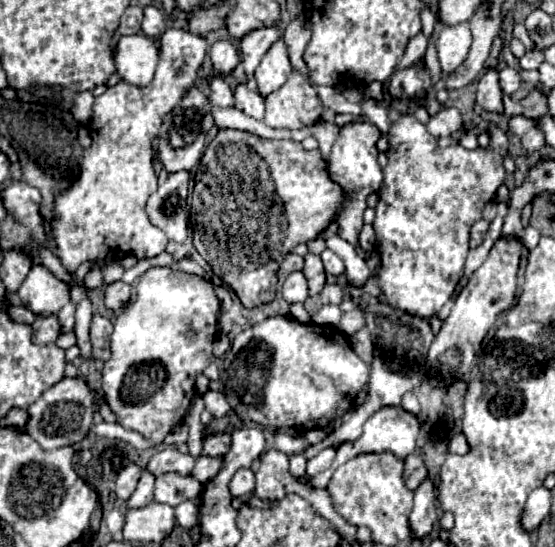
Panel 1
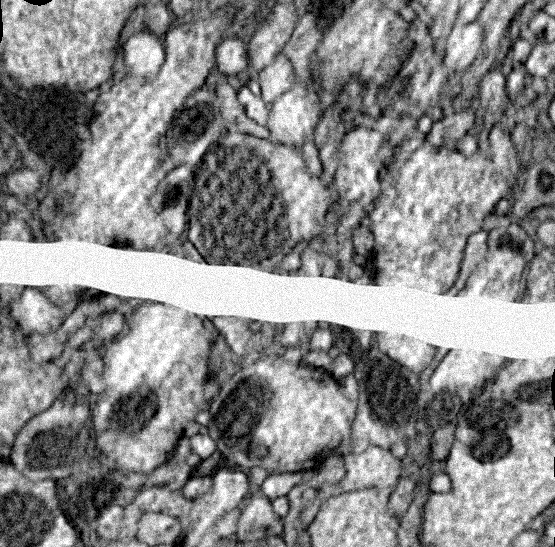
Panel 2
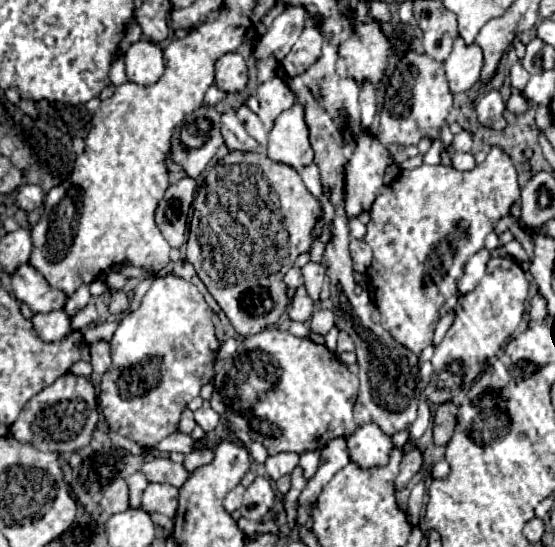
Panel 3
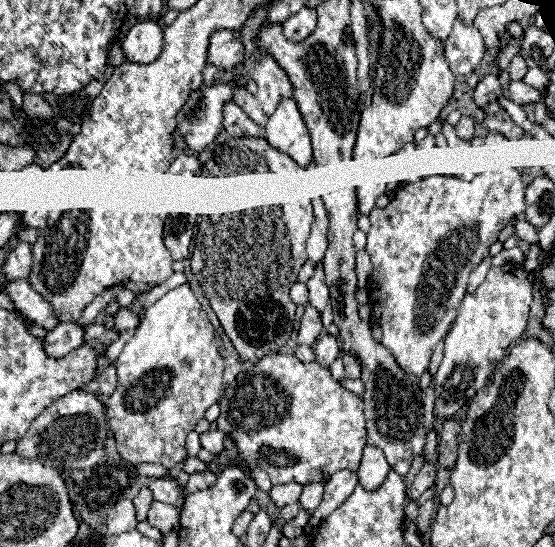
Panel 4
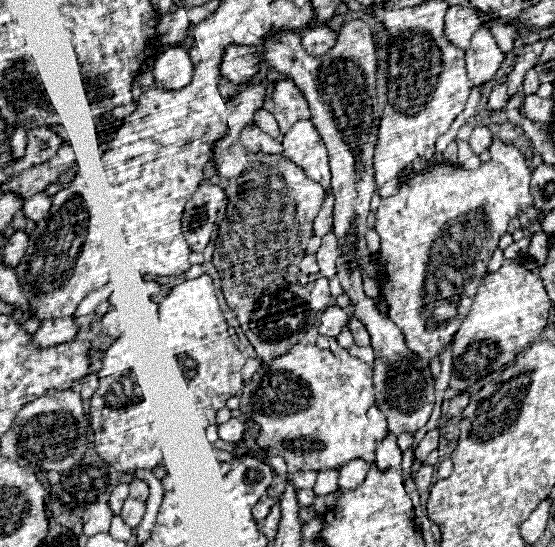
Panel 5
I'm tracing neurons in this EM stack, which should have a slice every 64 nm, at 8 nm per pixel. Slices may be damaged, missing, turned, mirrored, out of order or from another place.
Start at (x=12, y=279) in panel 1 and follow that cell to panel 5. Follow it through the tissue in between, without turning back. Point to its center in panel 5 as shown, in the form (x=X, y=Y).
(x=14, y=249)

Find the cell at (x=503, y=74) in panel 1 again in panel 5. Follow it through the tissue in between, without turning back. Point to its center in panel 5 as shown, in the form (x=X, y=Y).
(x=541, y=111)

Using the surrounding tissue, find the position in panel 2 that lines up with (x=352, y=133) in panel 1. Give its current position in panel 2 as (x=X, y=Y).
(x=353, y=141)

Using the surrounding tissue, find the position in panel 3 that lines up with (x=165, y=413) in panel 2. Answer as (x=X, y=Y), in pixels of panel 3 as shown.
(x=167, y=387)

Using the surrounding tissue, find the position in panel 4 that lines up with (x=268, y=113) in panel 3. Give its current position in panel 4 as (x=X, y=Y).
(x=265, y=92)

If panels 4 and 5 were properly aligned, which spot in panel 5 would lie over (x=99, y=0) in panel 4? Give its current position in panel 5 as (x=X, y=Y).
(x=130, y=24)

